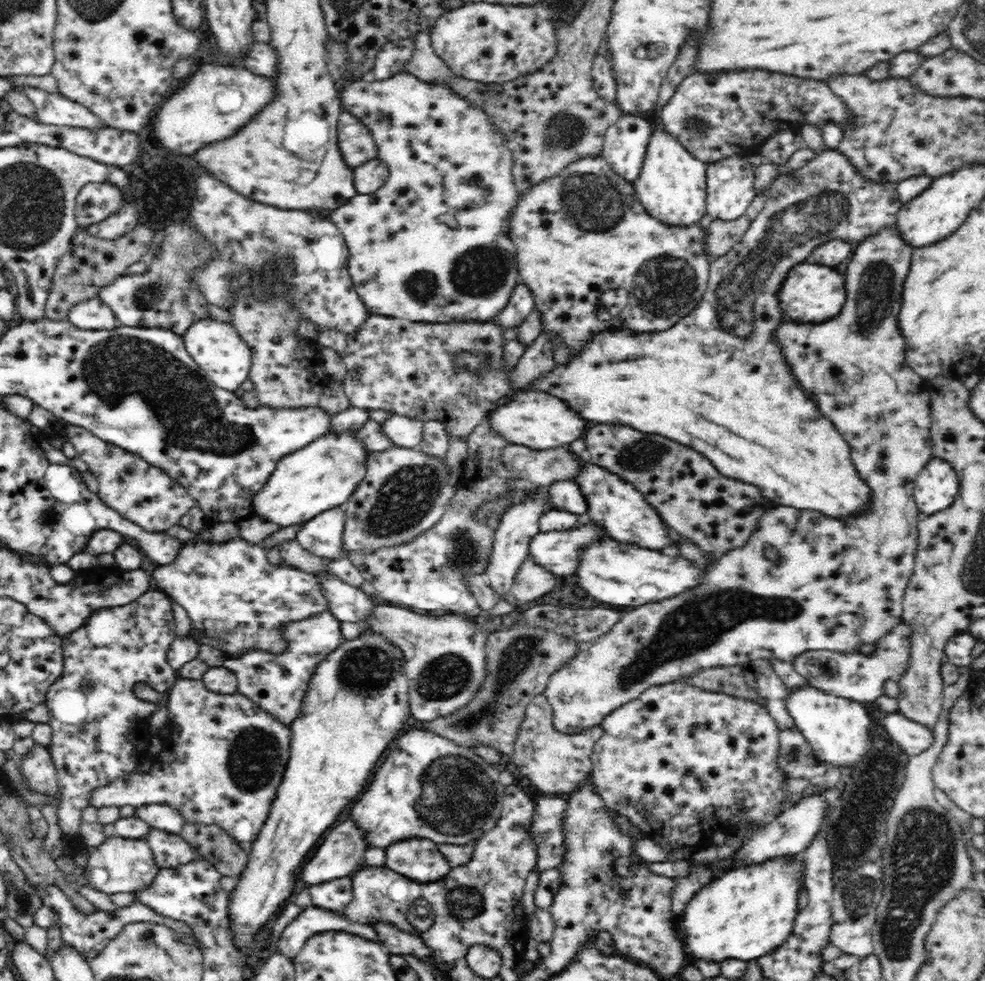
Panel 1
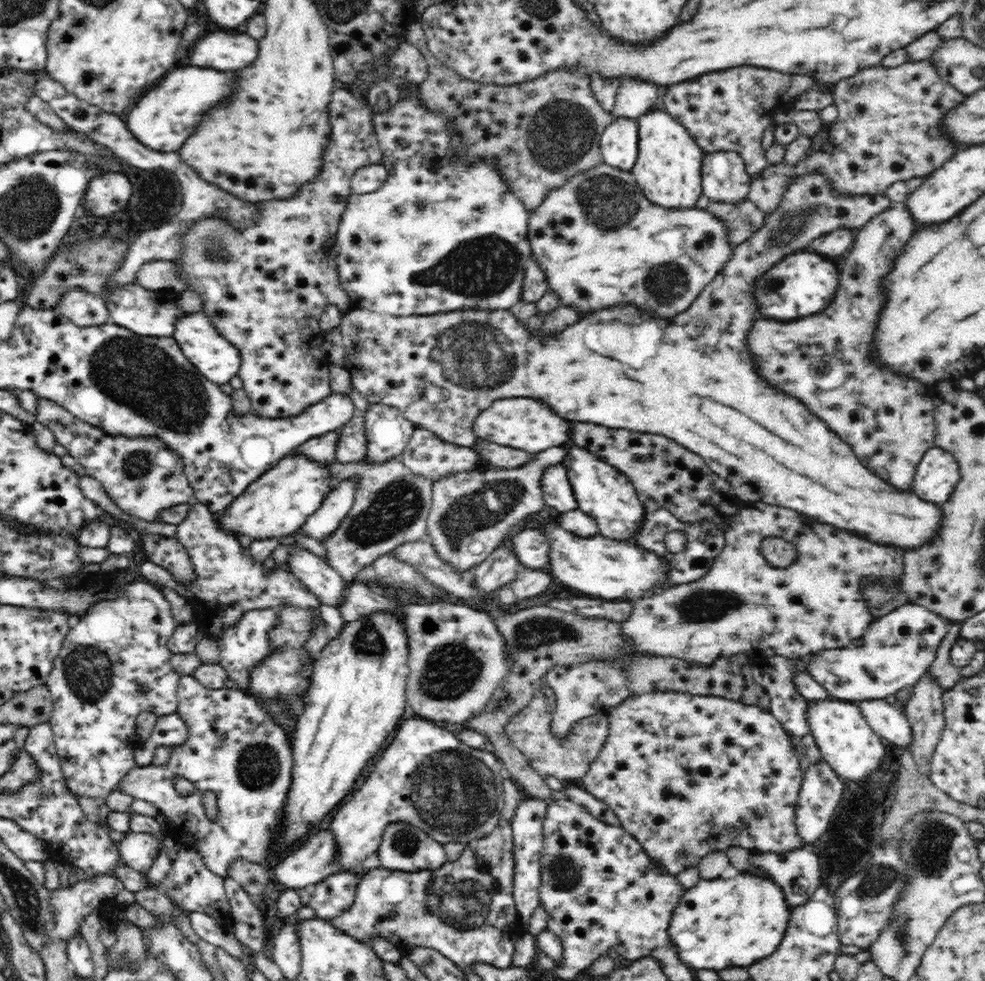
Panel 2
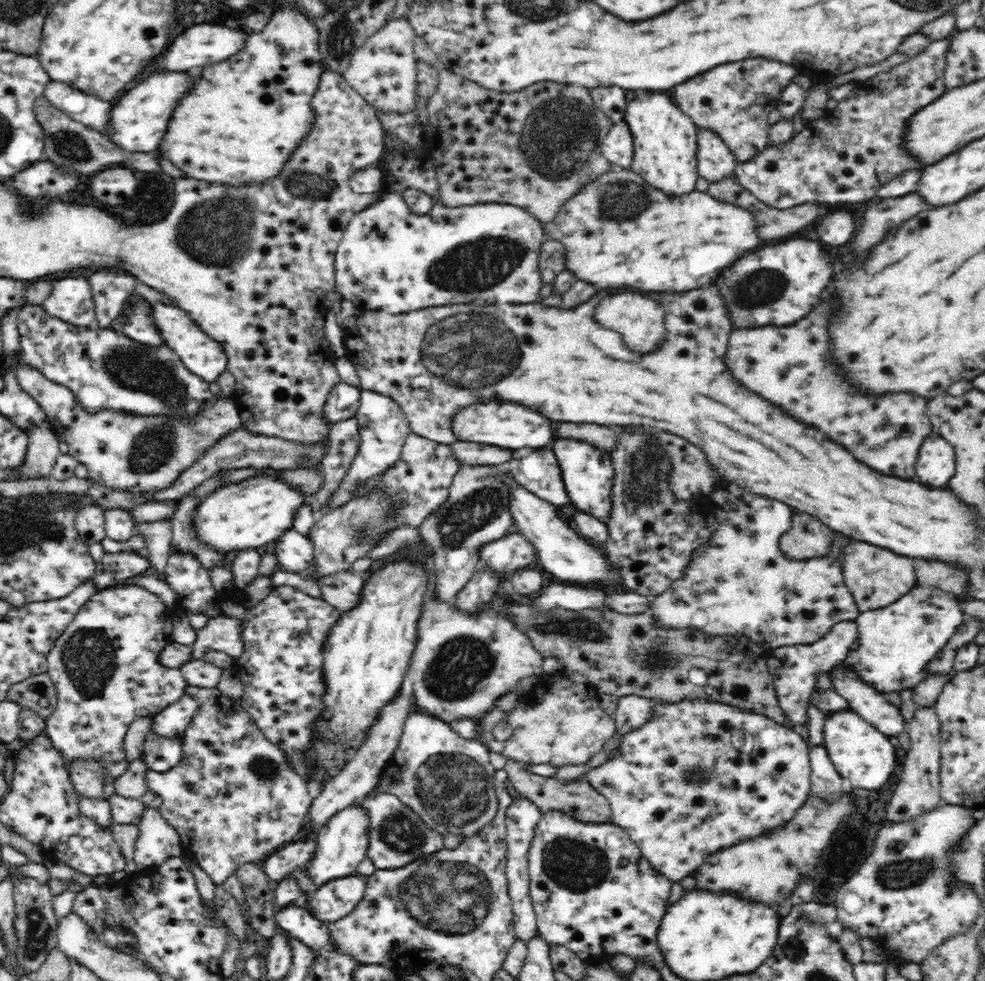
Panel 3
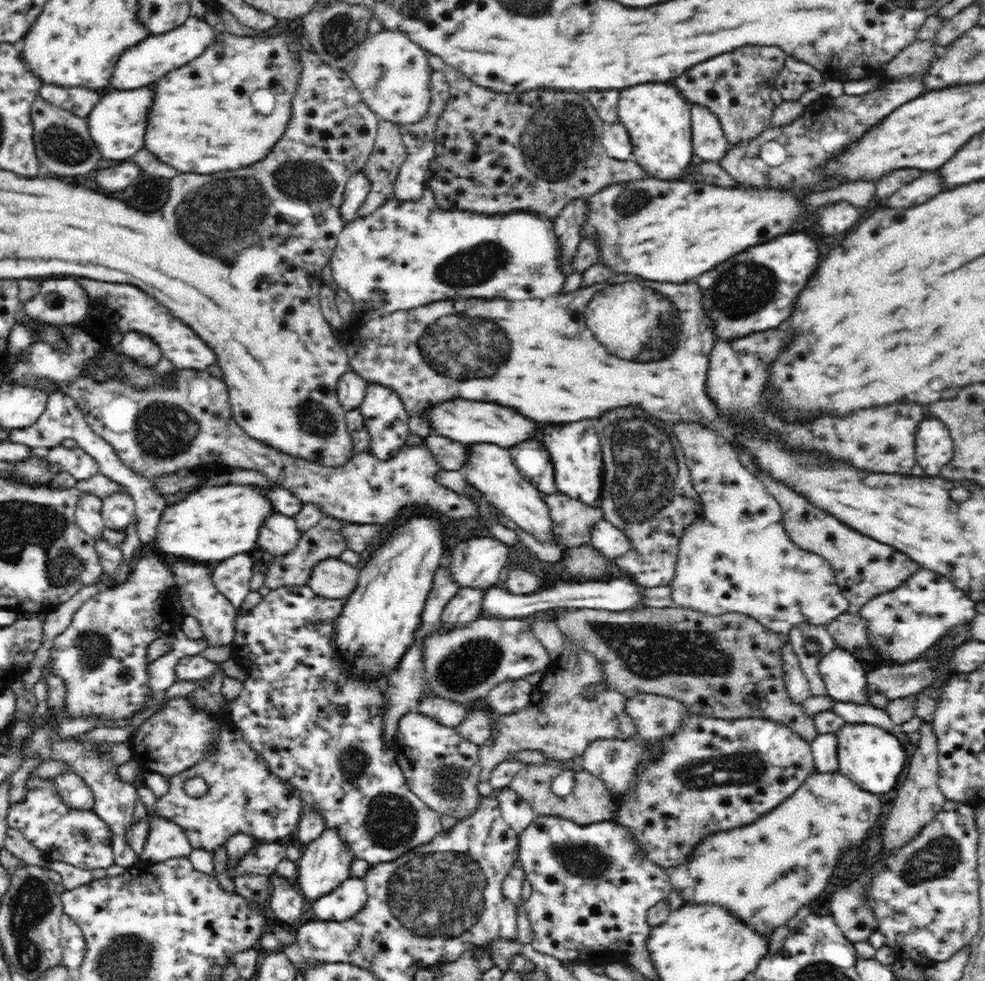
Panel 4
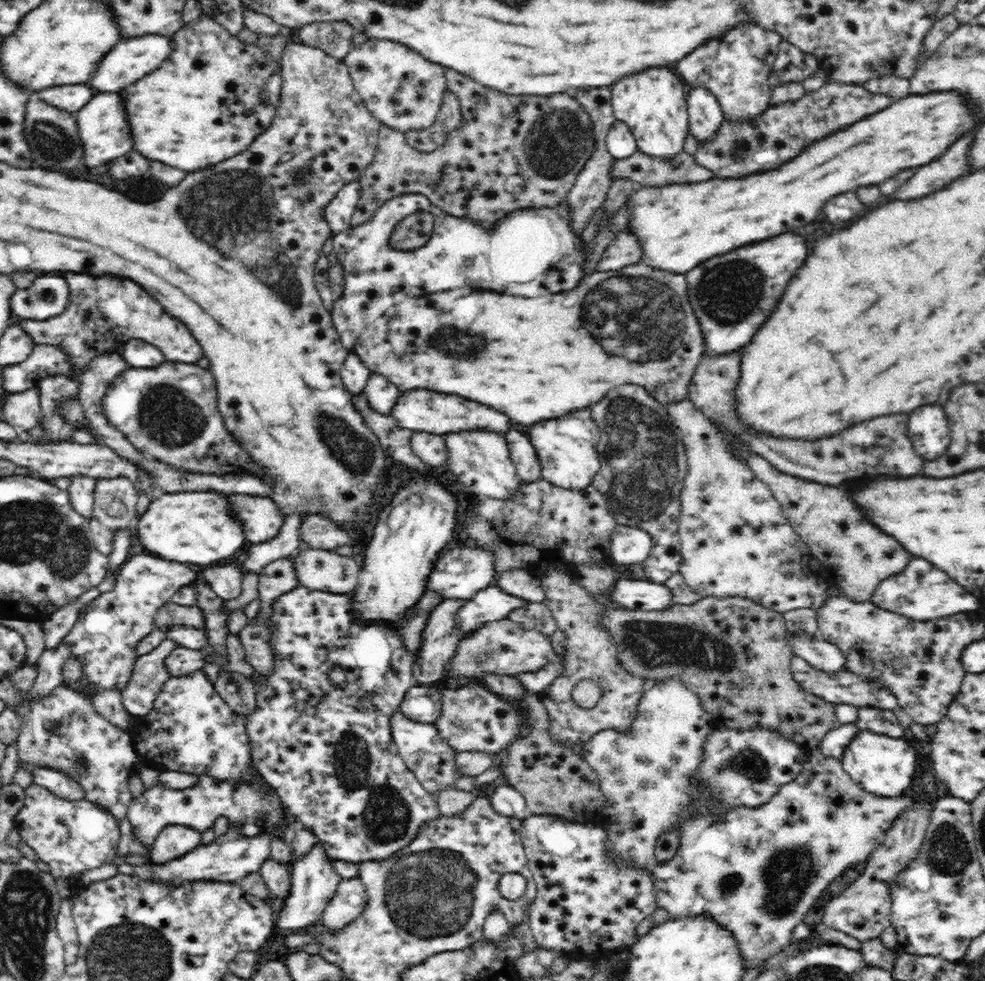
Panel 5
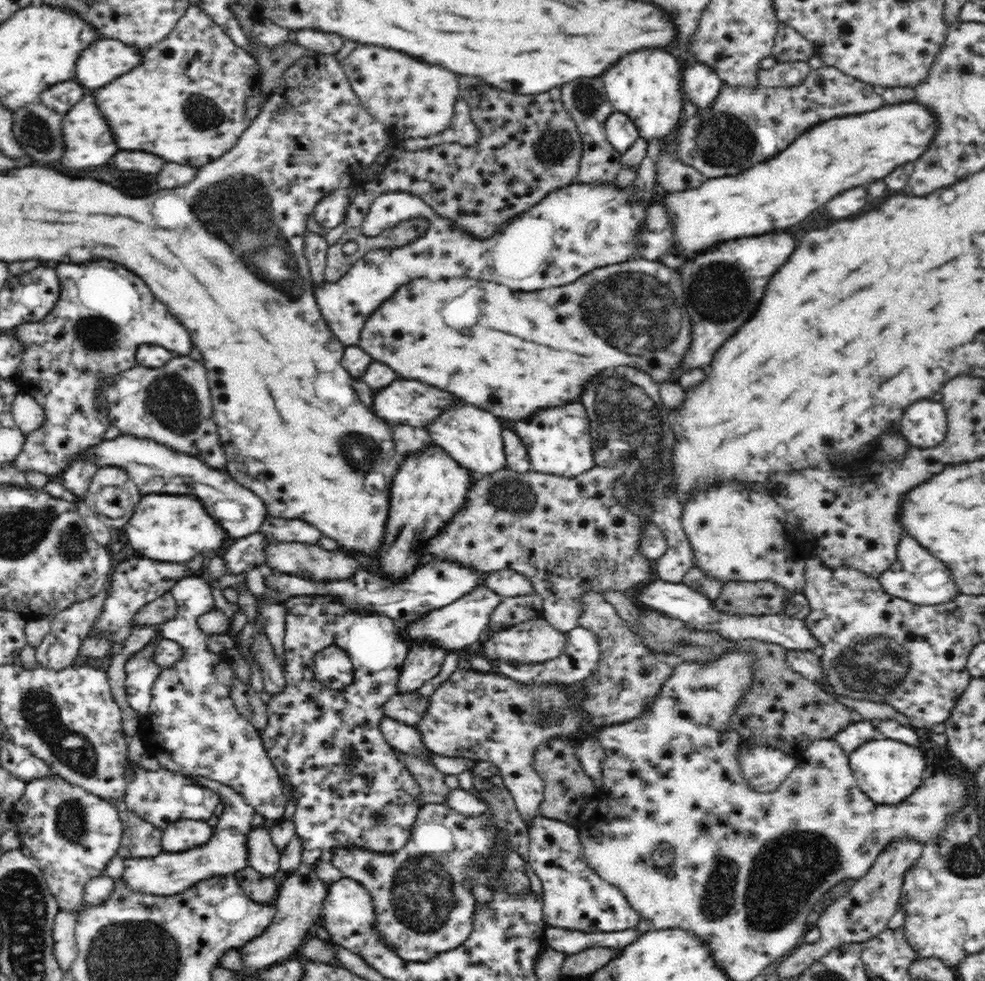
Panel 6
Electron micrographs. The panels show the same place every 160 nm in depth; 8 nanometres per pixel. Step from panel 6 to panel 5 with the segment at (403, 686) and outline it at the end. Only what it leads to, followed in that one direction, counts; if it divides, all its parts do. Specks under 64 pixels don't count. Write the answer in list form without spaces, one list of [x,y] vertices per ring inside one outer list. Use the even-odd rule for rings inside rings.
[[[466,598],[460,600],[442,600],[430,613],[428,622],[425,623],[421,633],[422,644],[417,654],[416,662],[413,662],[412,670],[414,678],[420,683],[428,685],[444,677],[445,667],[451,657],[455,657],[456,644],[462,640],[457,628],[457,617],[454,616],[465,605]]]

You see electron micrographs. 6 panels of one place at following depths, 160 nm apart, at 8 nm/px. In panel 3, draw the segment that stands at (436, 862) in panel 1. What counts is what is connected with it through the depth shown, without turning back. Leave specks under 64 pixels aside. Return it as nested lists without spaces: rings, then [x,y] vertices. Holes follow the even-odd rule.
[[[372,790],[356,802],[364,808],[369,817],[369,847],[367,856],[379,870],[396,870],[446,848],[439,831],[432,830],[408,805],[404,805],[396,795]]]

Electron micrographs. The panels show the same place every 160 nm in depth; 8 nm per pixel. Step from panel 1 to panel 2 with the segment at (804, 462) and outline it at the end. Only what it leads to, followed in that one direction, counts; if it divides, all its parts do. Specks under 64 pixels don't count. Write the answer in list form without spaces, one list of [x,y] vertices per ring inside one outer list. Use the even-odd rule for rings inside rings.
[[[807,174],[808,178],[800,178],[800,182],[793,182],[792,190],[782,196],[783,200],[779,204],[779,208],[772,213],[765,213],[764,224],[744,242],[734,246],[730,260],[720,269],[720,272],[713,278],[710,284],[707,284],[701,293],[695,298],[691,306],[683,313],[677,314],[670,319],[656,319],[656,326],[680,326],[680,328],[668,328],[662,334],[662,342],[658,344],[658,354],[650,358],[650,368],[648,362],[646,366],[642,366],[640,370],[634,370],[618,360],[612,358],[604,358],[598,352],[590,350],[586,344],[586,328],[588,326],[600,326],[600,324],[608,324],[608,322],[622,322],[622,324],[640,324],[640,309],[634,308],[632,305],[624,307],[601,308],[599,311],[589,312],[588,315],[581,316],[578,322],[565,327],[563,331],[557,331],[552,335],[544,335],[542,331],[538,335],[531,336],[528,333],[525,325],[517,321],[512,310],[457,310],[445,311],[444,314],[435,315],[408,315],[407,317],[394,317],[384,313],[372,312],[366,309],[351,308],[341,318],[341,333],[342,340],[347,347],[347,361],[344,363],[345,369],[350,375],[351,385],[360,393],[370,405],[382,404],[390,408],[396,408],[408,421],[411,421],[418,429],[426,429],[440,437],[442,441],[451,443],[452,445],[473,447],[476,444],[477,436],[473,432],[473,423],[480,415],[482,410],[486,410],[492,406],[492,402],[504,398],[518,398],[518,396],[528,396],[528,398],[538,398],[544,400],[546,404],[552,406],[552,410],[566,418],[566,420],[576,420],[576,422],[592,422],[592,424],[600,424],[600,426],[608,426],[608,428],[626,428],[626,430],[636,430],[636,432],[648,432],[648,434],[662,434],[666,438],[676,440],[683,448],[698,454],[706,464],[710,467],[713,473],[719,474],[727,480],[733,488],[733,492],[740,500],[748,502],[762,501],[769,505],[778,505],[784,508],[789,508],[811,518],[811,520],[819,521],[824,525],[831,525],[836,529],[850,531],[859,534],[860,537],[867,538],[869,541],[876,541],[878,545],[894,545],[900,549],[916,549],[922,544],[930,541],[932,536],[939,532],[940,520],[942,520],[942,510],[937,503],[924,502],[916,494],[912,492],[900,492],[894,486],[886,484],[884,480],[876,478],[876,475],[868,470],[862,462],[855,456],[853,449],[840,438],[836,433],[829,429],[826,422],[821,422],[820,418],[812,418],[808,408],[800,402],[796,402],[796,398],[789,397],[785,393],[782,394],[779,389],[773,388],[765,381],[765,377],[758,374],[757,362],[755,356],[747,345],[747,336],[749,330],[754,326],[759,315],[757,314],[757,297],[753,296],[753,284],[761,275],[764,275],[767,270],[770,270],[781,259],[789,257],[792,253],[810,249],[810,244],[814,239],[820,238],[822,235],[834,232],[838,229],[850,229],[856,233],[873,217],[888,210],[892,206],[892,201],[886,194],[870,194],[856,195],[852,198],[852,194],[832,194],[832,186],[828,186],[828,178],[820,178],[820,174]]]

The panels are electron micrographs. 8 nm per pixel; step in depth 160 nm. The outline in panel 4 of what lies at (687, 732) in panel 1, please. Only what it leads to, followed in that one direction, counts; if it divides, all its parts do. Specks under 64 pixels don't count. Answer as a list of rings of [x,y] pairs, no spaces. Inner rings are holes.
[[[689,711],[676,732],[648,742],[646,747],[652,754],[636,766],[628,790],[630,796],[622,800],[617,797],[618,809],[613,822],[634,835],[648,861],[664,870],[674,870],[688,862],[702,838],[756,822],[794,794],[815,770],[811,743],[788,726],[764,718],[729,721]]]

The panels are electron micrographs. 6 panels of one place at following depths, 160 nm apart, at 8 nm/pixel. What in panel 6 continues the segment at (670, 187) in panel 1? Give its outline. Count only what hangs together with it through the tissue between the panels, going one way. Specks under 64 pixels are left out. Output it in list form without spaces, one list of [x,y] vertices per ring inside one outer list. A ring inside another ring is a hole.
[[[640,50],[624,56],[602,76],[602,82],[615,111],[634,121],[639,136],[646,143],[666,143],[672,131],[676,130],[677,122],[680,122],[686,101],[681,72],[678,60],[665,50]]]

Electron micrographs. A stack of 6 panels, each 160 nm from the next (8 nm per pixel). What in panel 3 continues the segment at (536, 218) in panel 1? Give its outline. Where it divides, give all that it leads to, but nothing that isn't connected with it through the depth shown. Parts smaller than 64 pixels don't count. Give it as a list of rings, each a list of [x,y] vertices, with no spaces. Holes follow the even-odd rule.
[[[613,168],[598,175],[562,204],[554,221],[544,223],[544,234],[564,247],[564,270],[570,271],[576,281],[584,281],[600,292],[614,288],[674,294],[691,291],[712,283],[742,255],[762,245],[750,212],[722,203],[707,192],[694,189],[687,195],[665,195],[630,168]]]

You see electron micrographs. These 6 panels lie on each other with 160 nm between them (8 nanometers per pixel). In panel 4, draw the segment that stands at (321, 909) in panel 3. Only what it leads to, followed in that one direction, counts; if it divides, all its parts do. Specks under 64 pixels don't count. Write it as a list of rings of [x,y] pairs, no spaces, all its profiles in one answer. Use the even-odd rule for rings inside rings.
[[[348,878],[328,895],[321,897],[312,906],[318,921],[343,922],[363,910],[368,894],[363,879]]]

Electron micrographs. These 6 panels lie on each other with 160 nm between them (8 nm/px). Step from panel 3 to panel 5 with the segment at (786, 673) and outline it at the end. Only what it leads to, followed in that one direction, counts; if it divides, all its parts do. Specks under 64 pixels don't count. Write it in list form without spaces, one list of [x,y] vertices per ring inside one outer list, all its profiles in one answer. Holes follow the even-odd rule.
[[[794,655],[791,659],[792,676],[804,691],[812,693],[826,702],[834,704],[852,704],[852,706],[872,706],[876,708],[886,708],[894,710],[899,706],[897,698],[889,692],[889,689],[882,688],[880,684],[871,684],[865,677],[857,676],[850,671],[842,671],[841,673],[824,673],[817,668],[810,666],[806,660]]]

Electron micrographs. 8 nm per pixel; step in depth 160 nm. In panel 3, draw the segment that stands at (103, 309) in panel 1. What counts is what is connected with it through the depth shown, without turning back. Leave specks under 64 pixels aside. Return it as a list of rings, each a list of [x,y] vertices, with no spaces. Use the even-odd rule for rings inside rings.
[[[84,275],[63,276],[42,303],[46,313],[78,327],[98,326],[89,280]]]

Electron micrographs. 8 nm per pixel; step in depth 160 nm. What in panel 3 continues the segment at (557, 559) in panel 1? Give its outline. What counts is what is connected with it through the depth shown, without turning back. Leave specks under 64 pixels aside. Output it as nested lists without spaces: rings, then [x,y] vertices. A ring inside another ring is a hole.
[[[509,532],[504,538],[489,542],[478,551],[478,568],[490,568],[507,576],[526,569],[536,562],[534,545],[518,532]]]

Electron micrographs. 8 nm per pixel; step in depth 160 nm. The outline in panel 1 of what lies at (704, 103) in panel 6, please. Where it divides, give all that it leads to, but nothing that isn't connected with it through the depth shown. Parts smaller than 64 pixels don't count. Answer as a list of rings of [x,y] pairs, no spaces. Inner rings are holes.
[[[734,155],[707,165],[707,214],[714,219],[733,221],[745,214],[752,200],[757,195],[755,191],[755,174],[752,163],[746,156]]]

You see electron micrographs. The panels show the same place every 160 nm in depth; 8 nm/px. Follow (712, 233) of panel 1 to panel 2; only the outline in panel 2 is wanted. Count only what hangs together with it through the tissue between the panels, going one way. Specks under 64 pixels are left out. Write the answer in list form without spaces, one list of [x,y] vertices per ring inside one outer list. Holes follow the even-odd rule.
[[[749,198],[736,204],[711,202],[708,206],[710,214],[720,219],[726,227],[728,243],[739,245],[750,238],[762,224],[765,212],[761,211]]]

